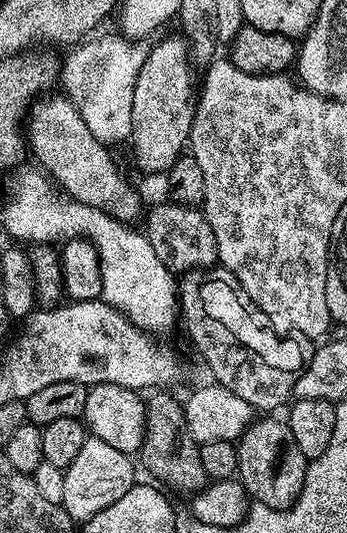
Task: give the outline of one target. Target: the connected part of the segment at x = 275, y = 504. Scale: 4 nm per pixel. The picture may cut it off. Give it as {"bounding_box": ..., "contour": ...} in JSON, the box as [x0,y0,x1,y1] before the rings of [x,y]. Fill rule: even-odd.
{"bounding_box":[235,415,309,511],"contour":[[[264,415],[255,418],[240,434],[239,439],[235,440],[238,457],[236,475],[246,489],[249,500],[274,508],[276,511],[283,511],[301,492],[309,460],[298,448],[287,422],[281,418],[272,418],[276,417]]]}

